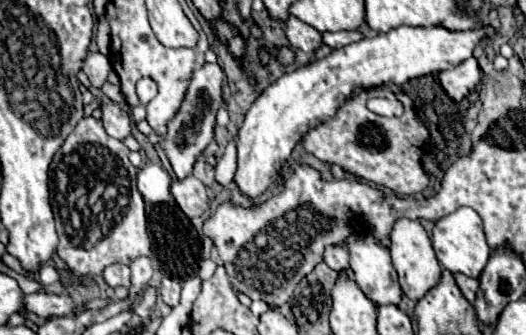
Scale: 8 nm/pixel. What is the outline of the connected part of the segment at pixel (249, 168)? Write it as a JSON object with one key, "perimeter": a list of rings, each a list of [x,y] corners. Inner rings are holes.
{"perimeter":[[[404,25],[388,33],[380,33],[372,39],[350,43],[342,49],[336,49],[324,59],[284,73],[252,103],[238,131],[238,167],[234,173],[238,191],[250,199],[260,197],[278,179],[282,165],[302,135],[318,127],[322,121],[330,119],[338,107],[354,93],[354,89],[370,89],[386,83],[404,85],[414,77],[454,69],[462,61],[470,59],[476,45],[490,35],[494,35],[494,29],[490,25],[468,31],[450,31],[442,29],[440,25]]]}

